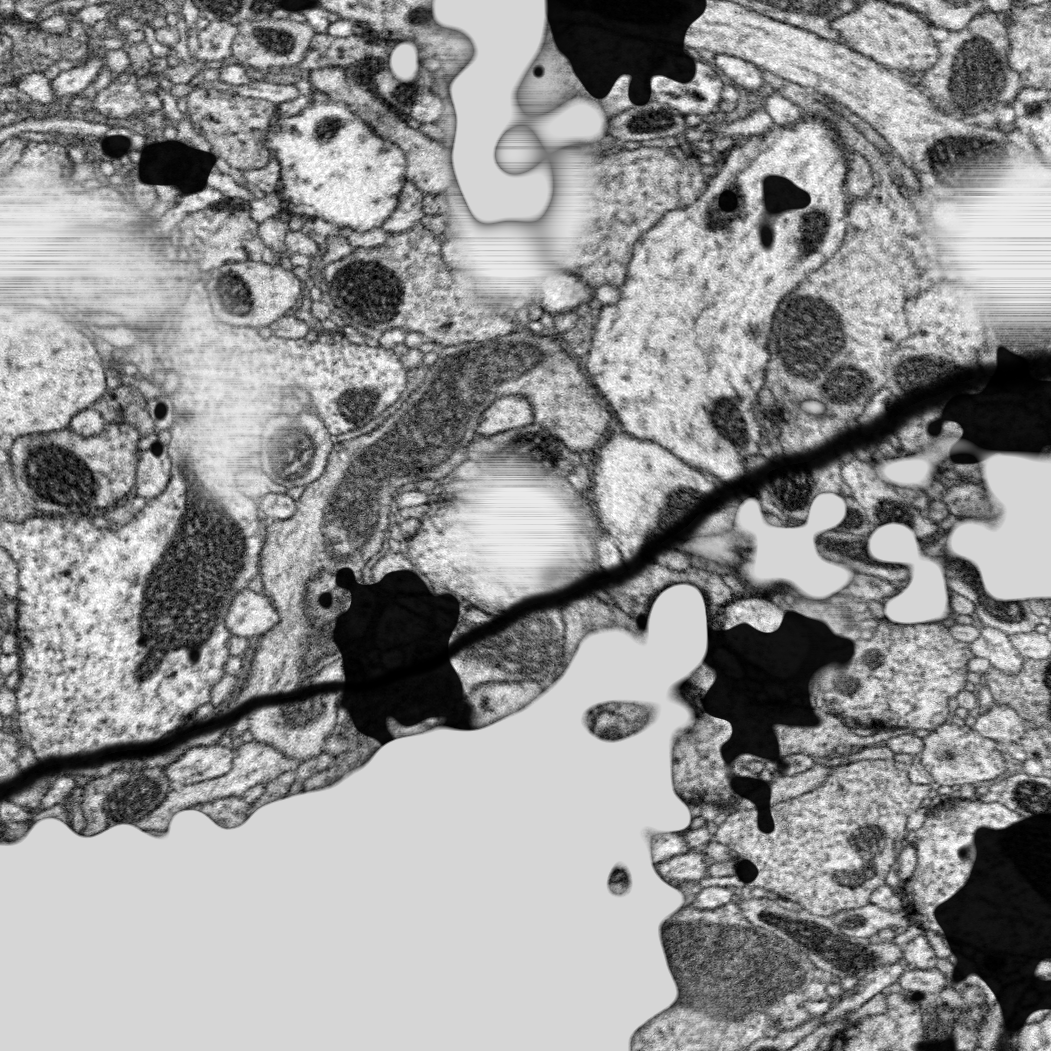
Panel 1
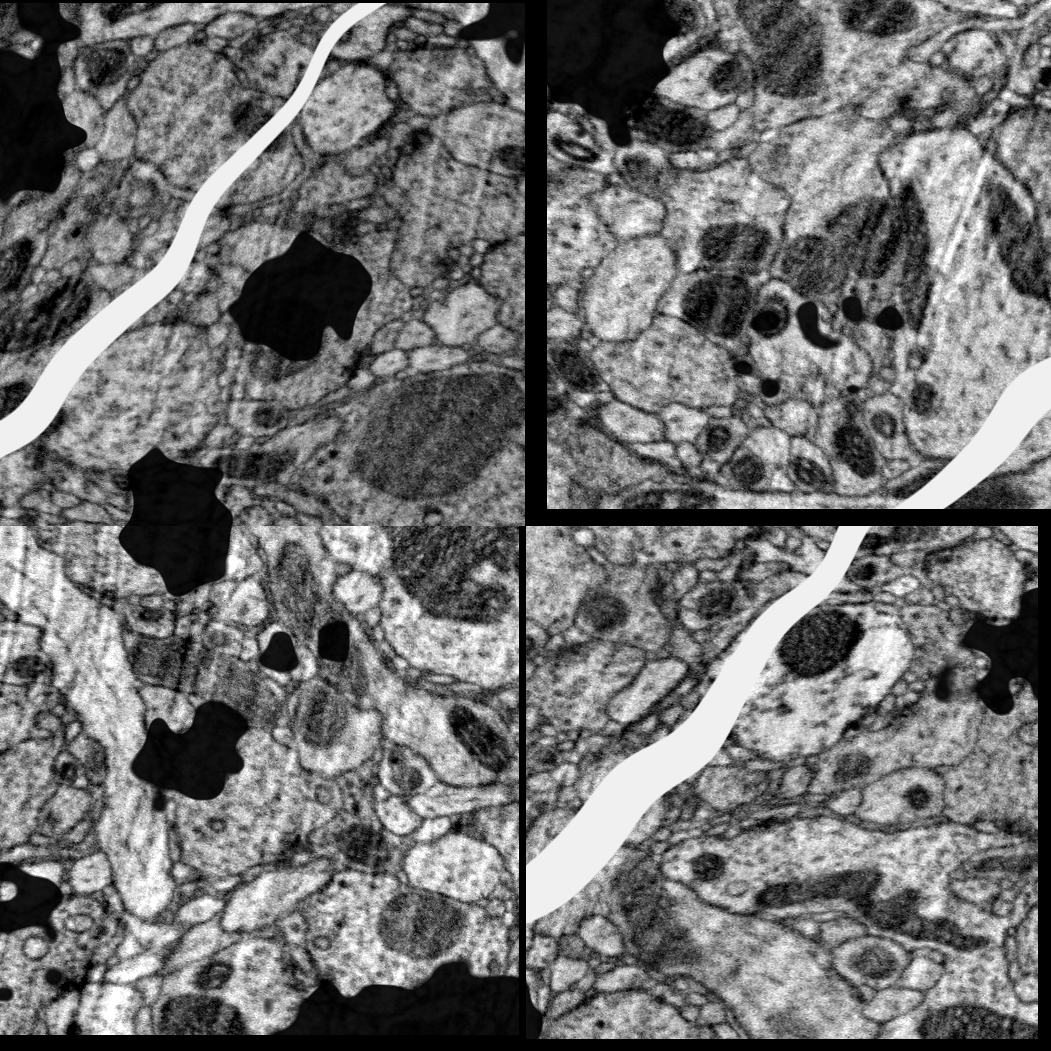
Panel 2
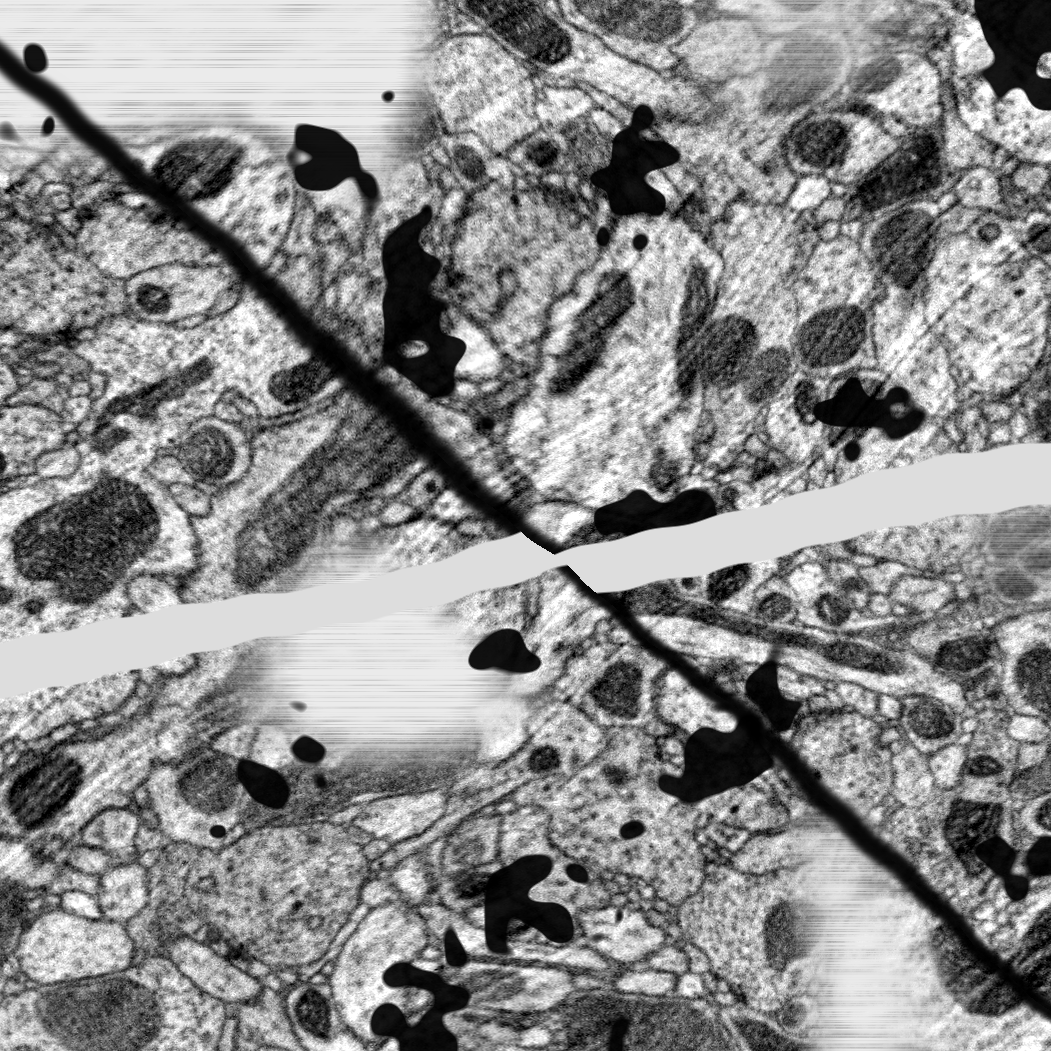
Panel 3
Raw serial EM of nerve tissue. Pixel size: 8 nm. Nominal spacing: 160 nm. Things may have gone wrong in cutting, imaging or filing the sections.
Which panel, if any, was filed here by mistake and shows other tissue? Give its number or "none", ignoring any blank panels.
none

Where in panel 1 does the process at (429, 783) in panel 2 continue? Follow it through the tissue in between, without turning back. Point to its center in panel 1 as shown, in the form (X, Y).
(196, 766)

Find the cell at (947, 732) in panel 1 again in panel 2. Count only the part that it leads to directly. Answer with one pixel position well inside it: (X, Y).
(194, 278)

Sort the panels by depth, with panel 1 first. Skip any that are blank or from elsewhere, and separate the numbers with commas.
1, 3, 2

